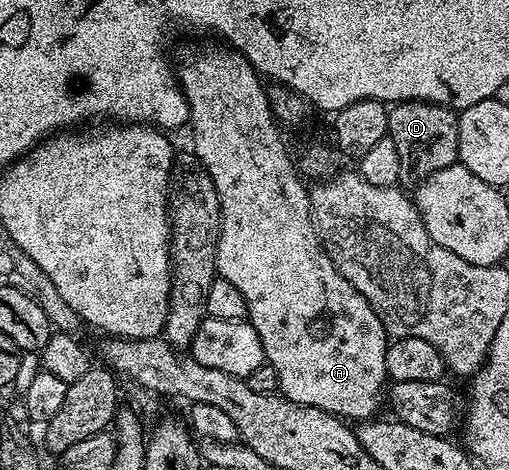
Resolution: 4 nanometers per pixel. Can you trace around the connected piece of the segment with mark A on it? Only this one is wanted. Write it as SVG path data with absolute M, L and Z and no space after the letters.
M223 48L224 50L200 50L197 54L192 54L184 62L184 67L179 67L178 81L180 89L184 91L184 96L188 100L188 122L192 126L192 150L195 161L204 167L204 171L214 182L214 188L218 192L218 204L220 205L220 235L218 236L218 248L216 249L216 273L219 277L230 280L238 292L242 292L242 300L246 300L248 309L247 321L252 323L254 332L258 332L258 340L262 340L264 349L264 361L267 365L278 372L279 393L289 398L291 402L297 402L310 408L318 408L336 415L337 418L345 420L372 420L377 417L376 409L382 406L382 399L386 394L386 383L389 381L386 372L386 352L388 351L389 337L384 330L382 320L370 308L366 296L334 268L330 256L324 251L324 245L320 243L320 237L316 235L316 225L312 223L312 209L308 199L310 190L305 179L296 164L293 155L288 155L288 150L284 147L284 142L280 139L281 127L272 116L272 109L268 103L268 91L261 75L256 73L256 69L240 55L237 50Z

